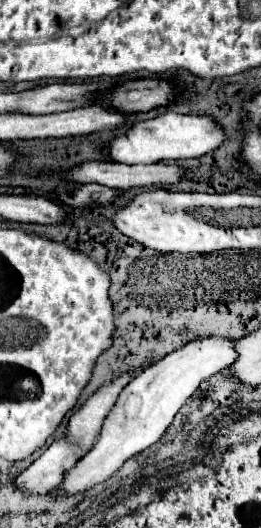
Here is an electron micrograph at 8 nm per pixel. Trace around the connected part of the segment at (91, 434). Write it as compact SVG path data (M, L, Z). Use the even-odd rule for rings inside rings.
M134 372L130 374L120 374L118 378L114 378L110 384L102 386L98 392L94 392L70 418L68 418L68 426L66 426L66 434L56 438L48 450L34 460L20 476L18 476L18 484L30 492L30 494L44 494L50 488L54 488L56 484L60 484L62 474L66 474L66 470L72 470L76 466L76 462L80 458L84 458L84 454L94 446L94 442L98 440L98 434L102 432L102 422L106 420L106 414L110 414L114 402L118 400L118 394L132 382L132 378L136 378Z

